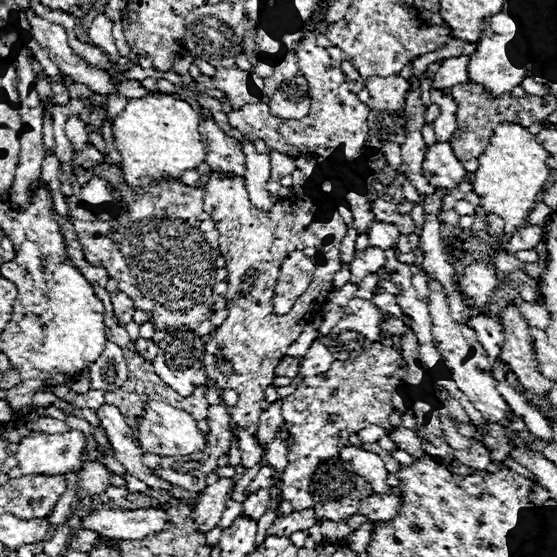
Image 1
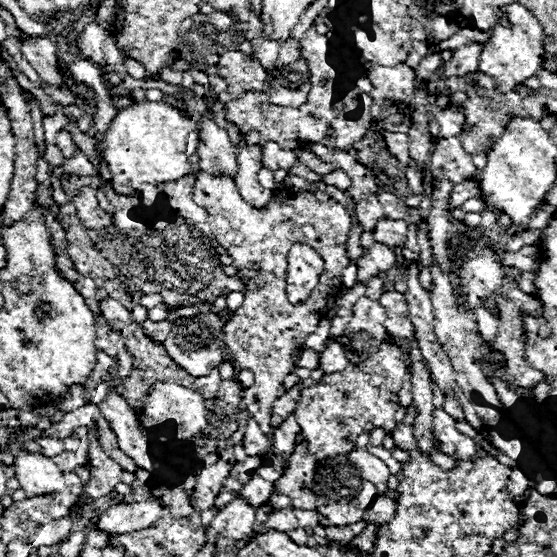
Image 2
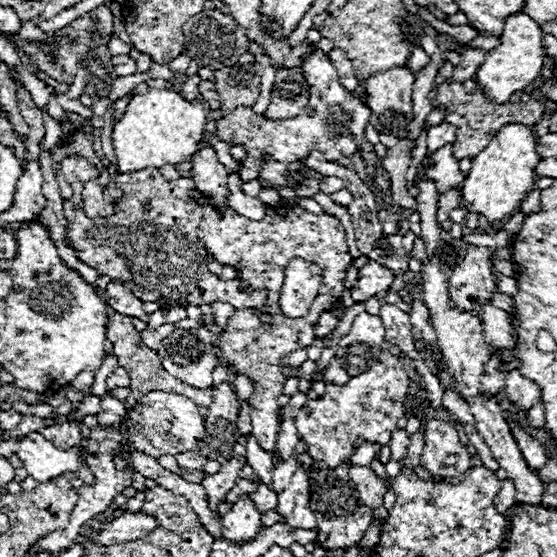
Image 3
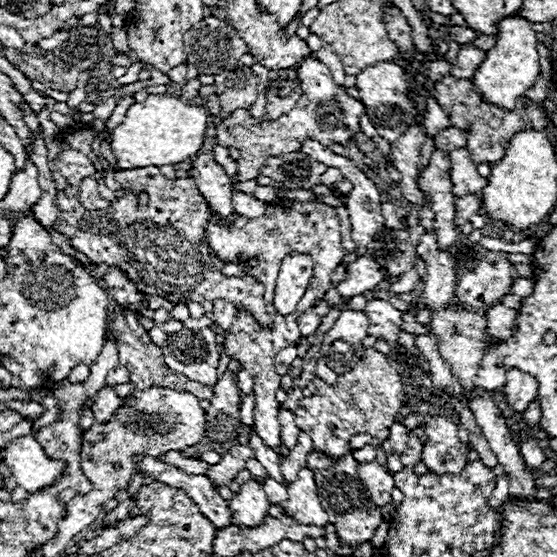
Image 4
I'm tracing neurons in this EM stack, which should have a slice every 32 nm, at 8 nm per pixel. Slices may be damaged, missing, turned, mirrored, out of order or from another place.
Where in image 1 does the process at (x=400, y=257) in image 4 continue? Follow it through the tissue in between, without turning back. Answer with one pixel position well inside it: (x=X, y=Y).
(x=384, y=236)

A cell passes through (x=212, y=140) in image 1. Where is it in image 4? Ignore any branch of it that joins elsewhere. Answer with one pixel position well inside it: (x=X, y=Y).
(x=214, y=184)

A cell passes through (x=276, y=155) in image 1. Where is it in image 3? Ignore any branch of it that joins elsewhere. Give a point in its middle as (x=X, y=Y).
(x=305, y=183)

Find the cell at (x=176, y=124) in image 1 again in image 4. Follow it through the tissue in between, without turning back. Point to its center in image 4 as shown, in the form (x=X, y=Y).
(x=160, y=131)

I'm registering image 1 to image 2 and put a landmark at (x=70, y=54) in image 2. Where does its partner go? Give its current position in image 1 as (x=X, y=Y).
(x=83, y=41)

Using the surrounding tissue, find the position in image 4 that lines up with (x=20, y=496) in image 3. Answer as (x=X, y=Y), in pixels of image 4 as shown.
(x=11, y=509)

